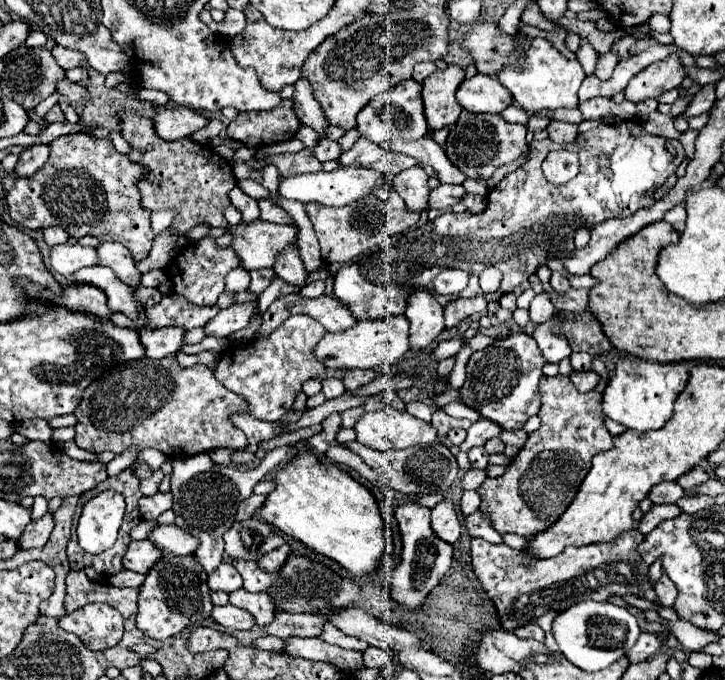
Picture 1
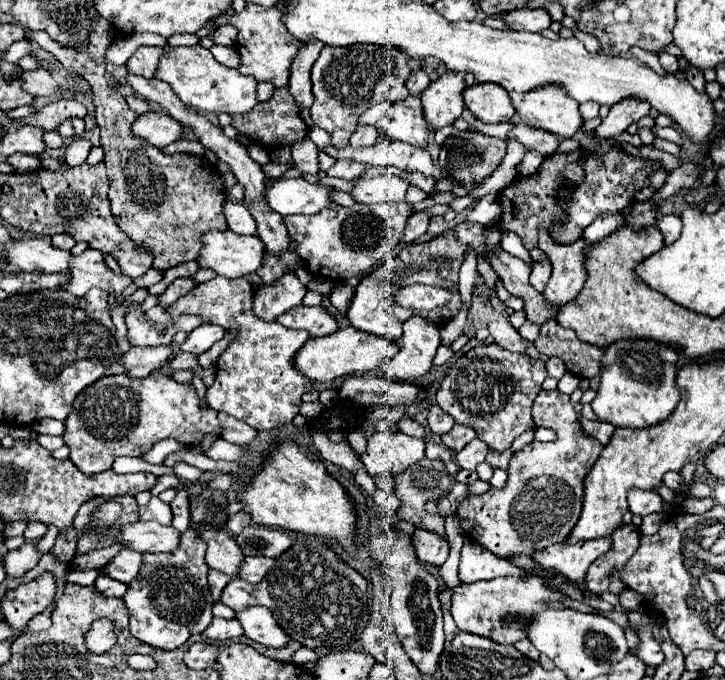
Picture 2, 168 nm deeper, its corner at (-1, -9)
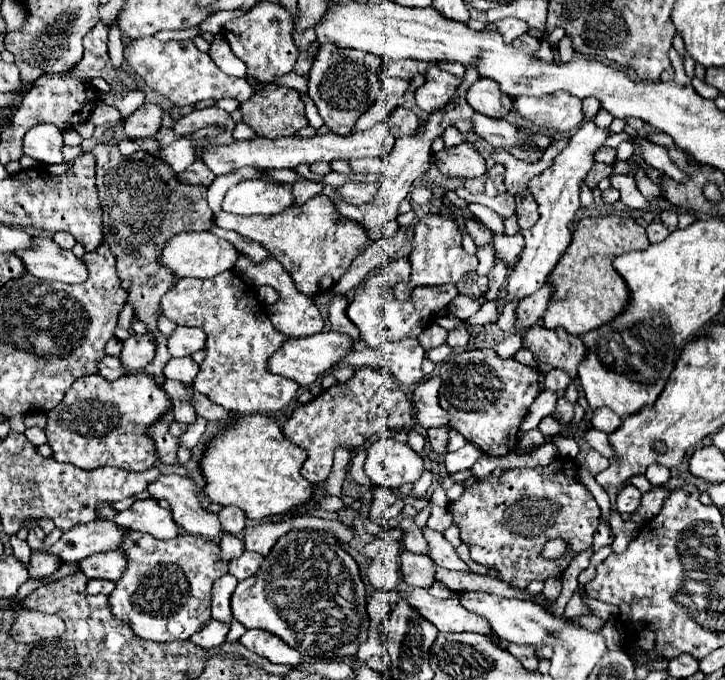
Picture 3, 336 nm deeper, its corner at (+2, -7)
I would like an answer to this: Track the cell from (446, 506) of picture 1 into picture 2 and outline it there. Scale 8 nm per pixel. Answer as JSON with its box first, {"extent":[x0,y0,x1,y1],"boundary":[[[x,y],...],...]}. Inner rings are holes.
{"extent":[413,529,449,567],"boundary":[[[415,529],[413,547],[415,547],[417,559],[421,563],[427,563],[427,567],[441,567],[449,555],[447,539],[435,533],[429,533],[425,529]]]}

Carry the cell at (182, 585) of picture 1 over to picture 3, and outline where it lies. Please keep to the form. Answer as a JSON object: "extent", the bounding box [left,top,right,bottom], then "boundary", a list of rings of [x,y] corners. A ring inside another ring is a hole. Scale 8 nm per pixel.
{"extent":[108,531,228,643],"boundary":[[[132,531],[120,549],[128,553],[128,569],[108,599],[112,613],[128,623],[136,637],[158,643],[184,641],[208,625],[212,581],[228,571],[228,565],[216,557],[220,549],[214,541],[188,533],[162,541]]]}

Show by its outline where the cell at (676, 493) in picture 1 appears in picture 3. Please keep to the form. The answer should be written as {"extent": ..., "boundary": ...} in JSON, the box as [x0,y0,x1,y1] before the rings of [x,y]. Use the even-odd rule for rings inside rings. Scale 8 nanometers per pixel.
{"extent":[616,485,642,513],"boundary":[[[626,485],[616,499],[616,507],[620,513],[634,513],[640,507],[642,501],[642,493],[638,491],[638,487],[634,485]]]}

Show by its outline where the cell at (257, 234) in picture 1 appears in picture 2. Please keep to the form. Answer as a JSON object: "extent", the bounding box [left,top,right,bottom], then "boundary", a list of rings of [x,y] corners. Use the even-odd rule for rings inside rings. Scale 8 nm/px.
{"extent":[197,231,265,277],"boundary":[[[207,231],[201,235],[201,249],[197,255],[197,265],[201,269],[213,269],[217,275],[221,277],[245,277],[249,273],[255,273],[261,263],[263,263],[263,253],[265,253],[265,245],[259,237],[255,235],[237,235],[233,231]]]}

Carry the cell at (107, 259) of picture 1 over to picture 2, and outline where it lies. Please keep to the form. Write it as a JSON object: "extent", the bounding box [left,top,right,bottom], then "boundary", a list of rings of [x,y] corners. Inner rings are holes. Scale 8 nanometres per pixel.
{"extent":[63,249,131,297],"boundary":[[[87,249],[81,255],[71,257],[71,267],[67,269],[69,281],[63,285],[65,291],[83,297],[91,287],[99,289],[115,289],[119,295],[131,279],[127,275],[115,275],[103,261],[103,253],[95,249]]]}

